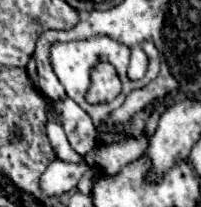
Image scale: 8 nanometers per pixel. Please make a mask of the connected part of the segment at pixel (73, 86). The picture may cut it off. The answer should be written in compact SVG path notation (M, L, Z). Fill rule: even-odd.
M94 35L94 37L82 39L82 41L54 43L54 45L50 47L50 63L52 63L52 69L54 69L56 77L60 79L66 95L68 95L70 99L74 99L74 101L92 117L92 123L94 123L96 135L98 135L98 143L102 143L102 145L120 143L120 141L124 141L126 137L132 137L130 133L118 133L116 129L104 131L104 125L110 121L110 113L124 103L124 99L126 99L126 95L128 95L130 91L146 87L146 85L158 75L158 71L160 71L160 53L158 53L158 49L154 47L154 43L152 43L152 41L144 41L144 43L142 43L142 49L144 49L144 53L146 53L148 59L150 59L150 67L148 67L148 73L144 75L144 79L132 81L132 79L128 79L128 75L126 75L128 61L130 61L130 47L126 47L126 45L110 39L110 37L106 37L106 35ZM98 61L108 61L110 65L114 65L114 67L116 67L116 73L118 73L118 77L120 77L120 81L122 81L122 93L120 93L112 103L88 103L88 101L86 101L86 93L88 93L88 87L90 87L90 73L92 73L92 69L96 67Z

